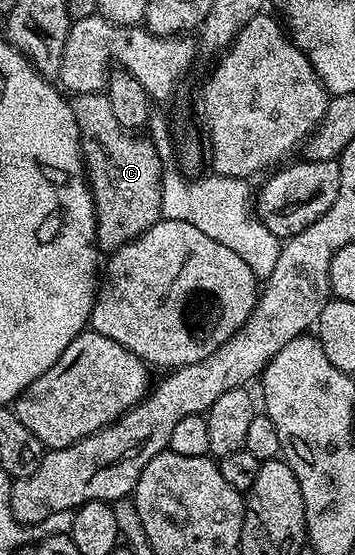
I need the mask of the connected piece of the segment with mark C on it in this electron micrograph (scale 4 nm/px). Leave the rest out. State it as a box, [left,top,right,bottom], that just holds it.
[72,93,164,252]

